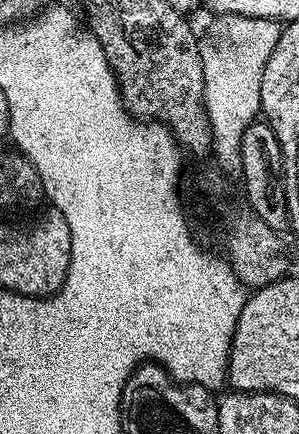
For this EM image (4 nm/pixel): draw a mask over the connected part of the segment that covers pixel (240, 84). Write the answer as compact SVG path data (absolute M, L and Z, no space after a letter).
M218 16L206 41L200 42L205 84L205 111L209 114L209 126L213 128L213 145L217 149L216 164L222 170L241 168L241 140L243 131L261 113L261 80L267 59L279 43L283 28L280 21L268 21L262 17Z

